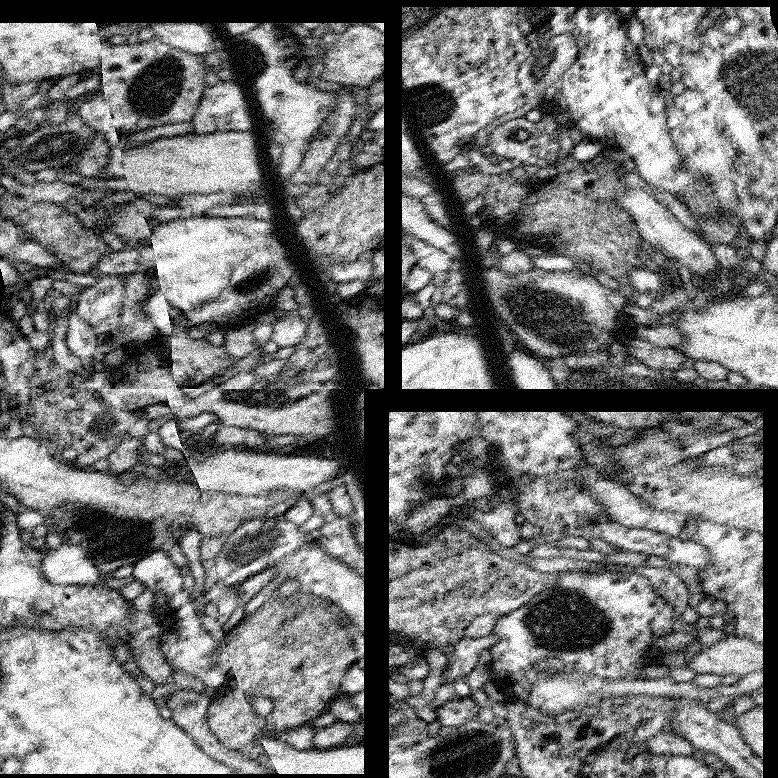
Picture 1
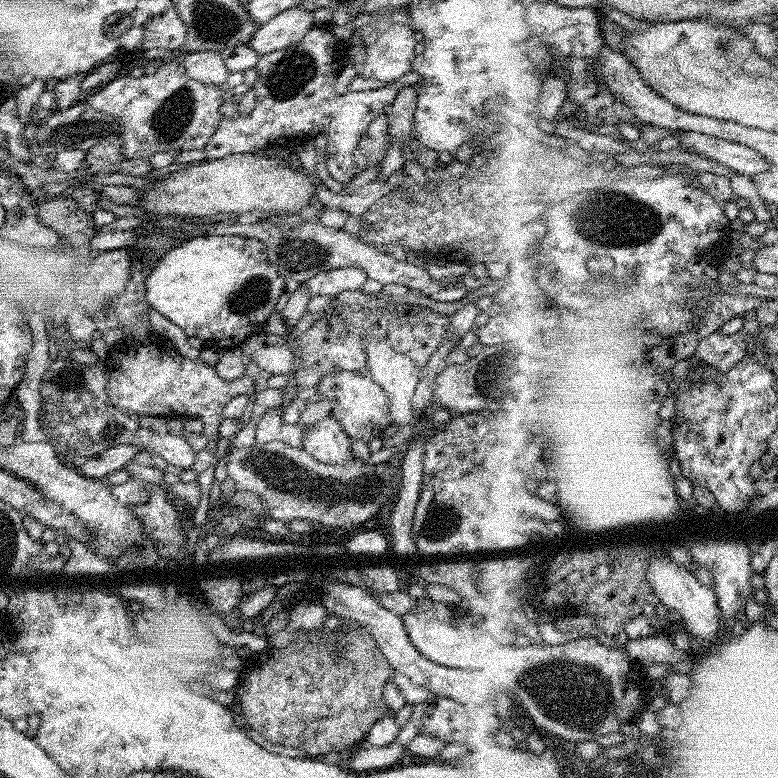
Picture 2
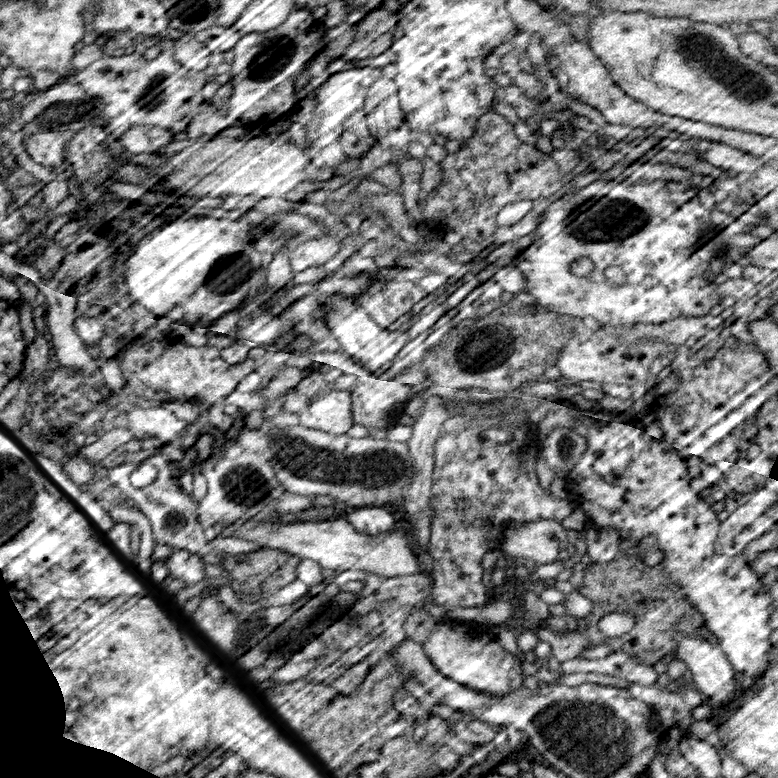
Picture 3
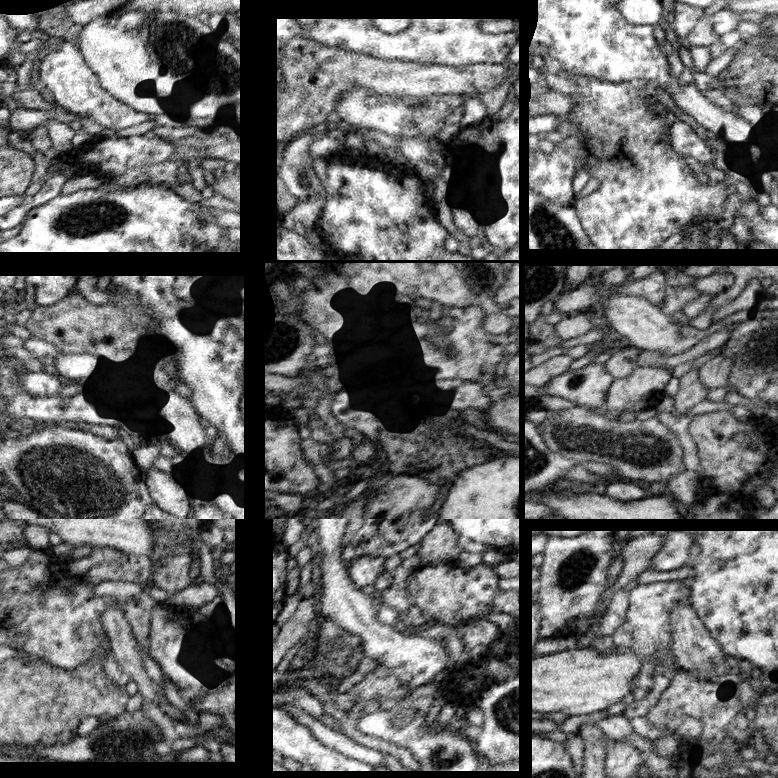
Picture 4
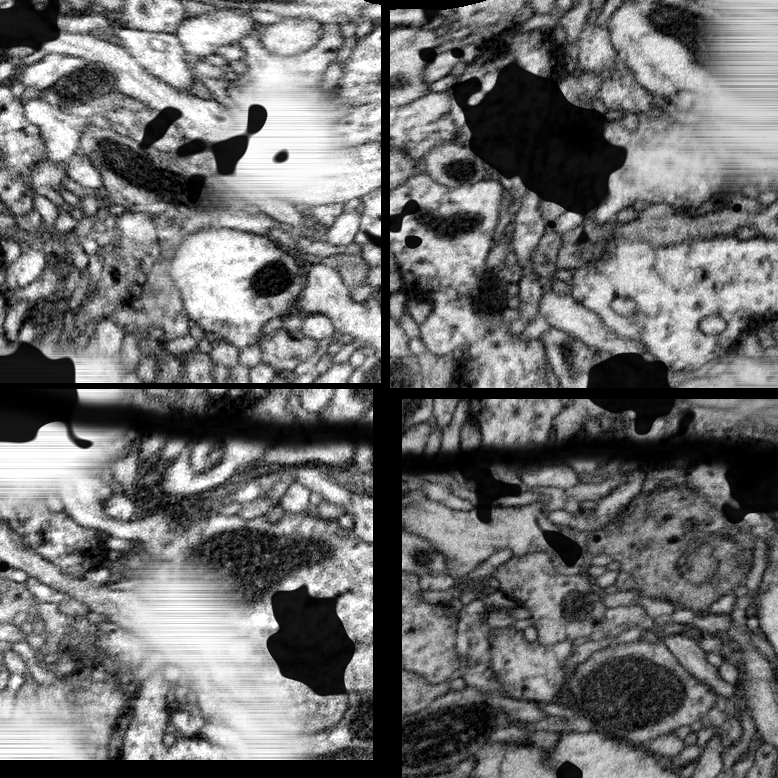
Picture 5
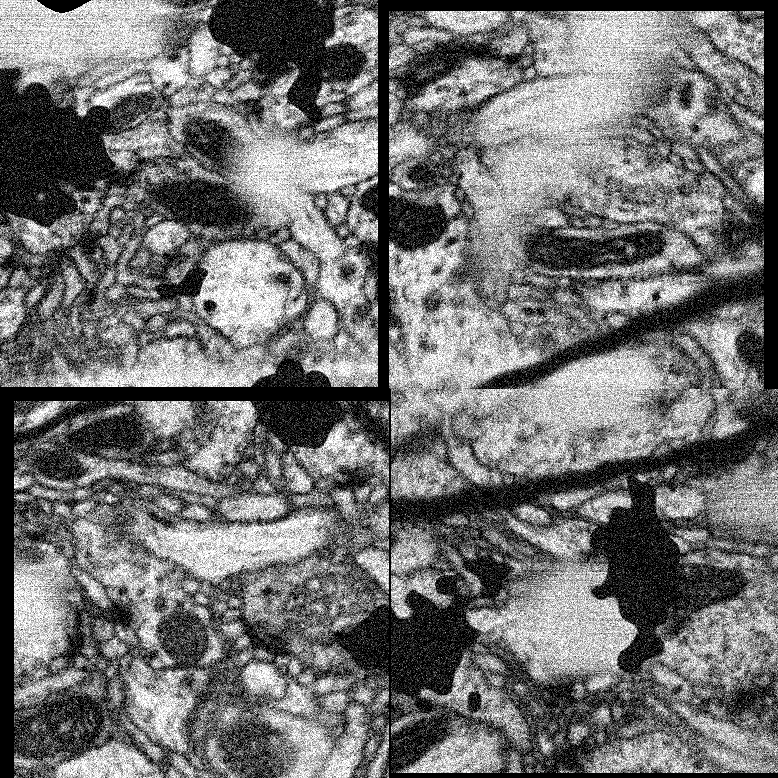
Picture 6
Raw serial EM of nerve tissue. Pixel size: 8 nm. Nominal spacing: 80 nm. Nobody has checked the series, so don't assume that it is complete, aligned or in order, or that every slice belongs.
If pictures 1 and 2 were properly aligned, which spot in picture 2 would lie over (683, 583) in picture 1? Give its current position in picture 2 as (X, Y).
(727, 183)

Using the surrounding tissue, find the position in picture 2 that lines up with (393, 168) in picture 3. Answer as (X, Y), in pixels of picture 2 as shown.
(415, 188)

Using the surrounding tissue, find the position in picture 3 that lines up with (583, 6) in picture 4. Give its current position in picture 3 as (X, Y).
(73, 535)

